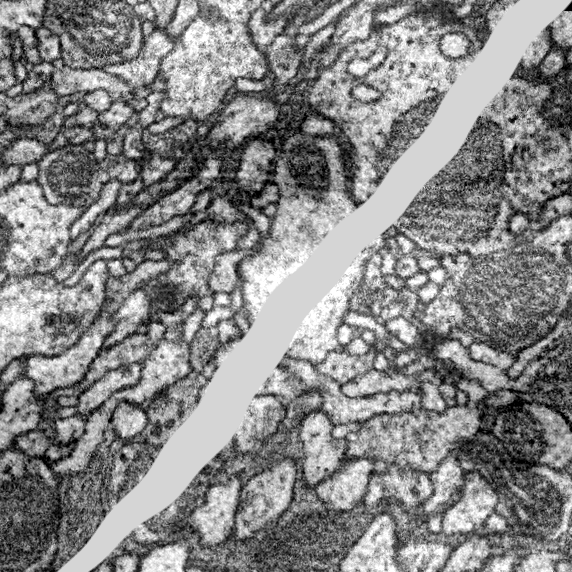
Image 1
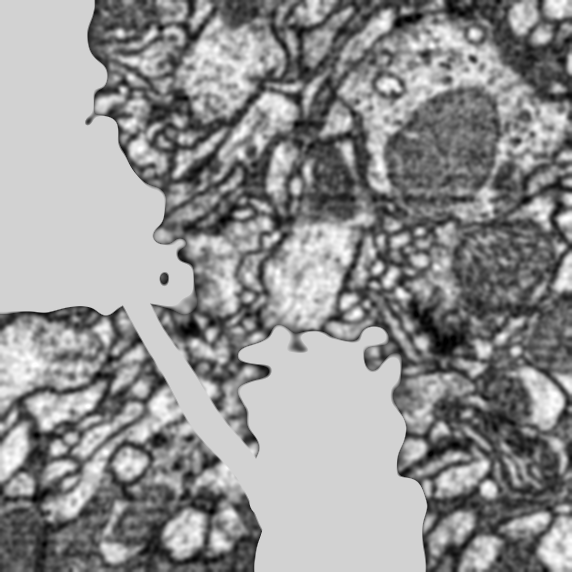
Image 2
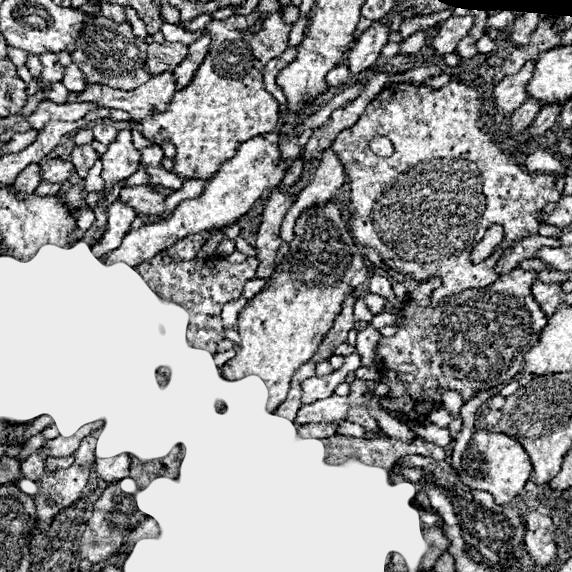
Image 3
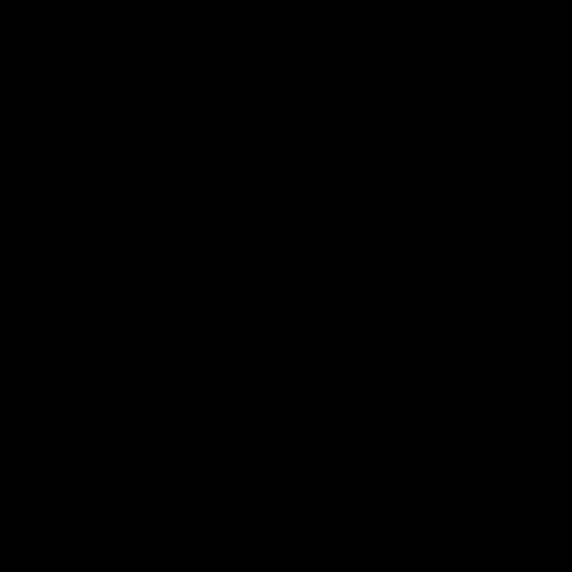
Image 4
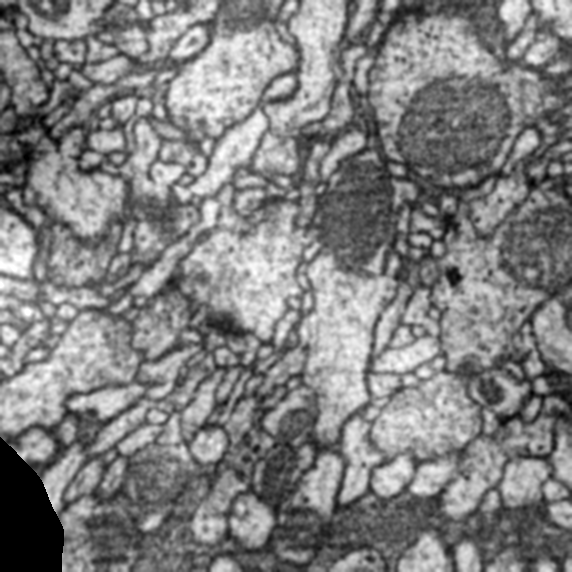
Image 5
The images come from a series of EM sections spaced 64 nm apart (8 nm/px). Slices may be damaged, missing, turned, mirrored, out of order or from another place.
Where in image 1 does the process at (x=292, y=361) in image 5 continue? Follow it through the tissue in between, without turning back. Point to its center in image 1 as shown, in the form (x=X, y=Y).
(x=275, y=379)

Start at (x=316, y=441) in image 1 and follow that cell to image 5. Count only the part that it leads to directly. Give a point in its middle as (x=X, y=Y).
(x=361, y=458)

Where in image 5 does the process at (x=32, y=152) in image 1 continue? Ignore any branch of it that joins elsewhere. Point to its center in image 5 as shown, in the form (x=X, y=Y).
(x=106, y=141)

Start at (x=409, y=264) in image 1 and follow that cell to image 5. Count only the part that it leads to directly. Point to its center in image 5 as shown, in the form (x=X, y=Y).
(x=421, y=241)

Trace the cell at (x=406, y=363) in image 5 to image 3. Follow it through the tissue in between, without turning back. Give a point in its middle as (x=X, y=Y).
(x=331, y=410)

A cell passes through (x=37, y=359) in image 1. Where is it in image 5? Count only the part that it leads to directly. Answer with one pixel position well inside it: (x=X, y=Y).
(x=101, y=406)

